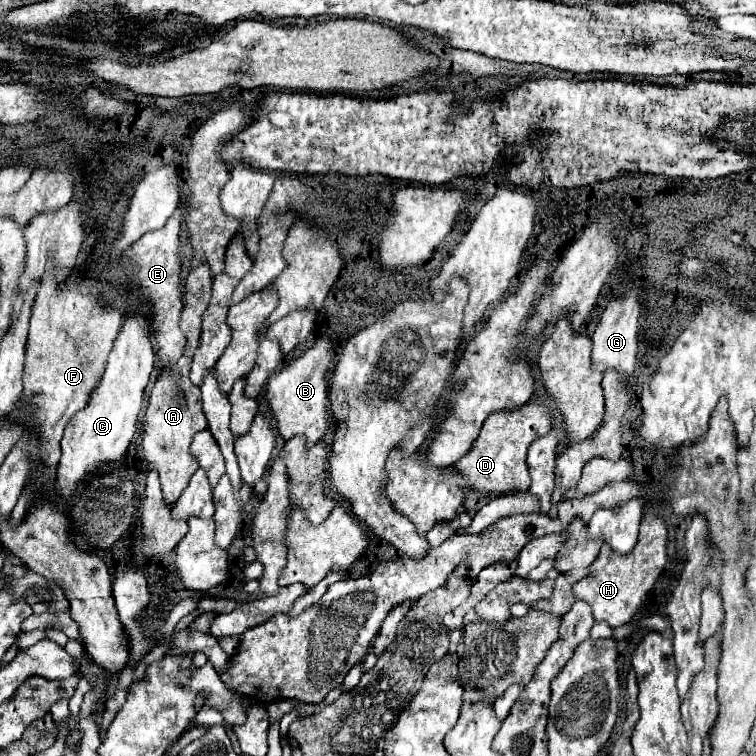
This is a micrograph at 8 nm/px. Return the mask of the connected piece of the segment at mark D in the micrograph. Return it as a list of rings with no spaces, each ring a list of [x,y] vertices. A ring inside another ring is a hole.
[[[525,404],[519,410],[503,410],[503,414],[491,414],[483,424],[477,440],[465,458],[457,460],[453,468],[465,478],[467,488],[479,494],[511,494],[529,490],[527,474],[527,448],[533,440],[541,438],[551,430],[551,414],[545,404]]]

